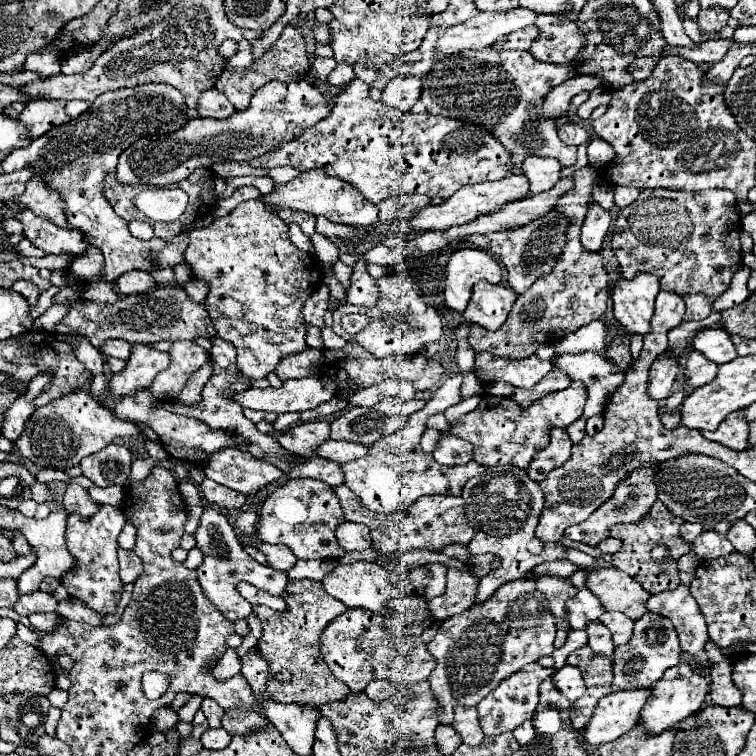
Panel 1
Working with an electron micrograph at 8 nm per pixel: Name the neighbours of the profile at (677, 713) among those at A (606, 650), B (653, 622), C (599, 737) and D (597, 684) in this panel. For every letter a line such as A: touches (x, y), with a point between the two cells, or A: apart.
A: apart
B: touches (664, 671)
C: touches (645, 704)
D: apart

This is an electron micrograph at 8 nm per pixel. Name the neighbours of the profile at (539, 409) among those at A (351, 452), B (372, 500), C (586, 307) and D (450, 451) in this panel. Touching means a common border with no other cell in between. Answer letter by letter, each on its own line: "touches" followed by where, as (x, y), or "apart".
A: apart
B: touches (479, 463)
C: apart
D: touches (466, 440)

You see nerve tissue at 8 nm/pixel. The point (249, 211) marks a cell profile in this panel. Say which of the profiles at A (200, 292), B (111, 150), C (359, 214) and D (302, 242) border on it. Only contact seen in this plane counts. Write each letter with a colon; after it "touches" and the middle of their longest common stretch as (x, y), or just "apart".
A: touches (205, 286)
B: touches (186, 247)
C: touches (267, 205)
D: touches (295, 244)

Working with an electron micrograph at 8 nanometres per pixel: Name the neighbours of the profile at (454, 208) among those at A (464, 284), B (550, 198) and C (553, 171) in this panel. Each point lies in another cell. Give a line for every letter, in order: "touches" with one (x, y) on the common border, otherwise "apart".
A: apart
B: touches (459, 225)
C: touches (529, 182)

